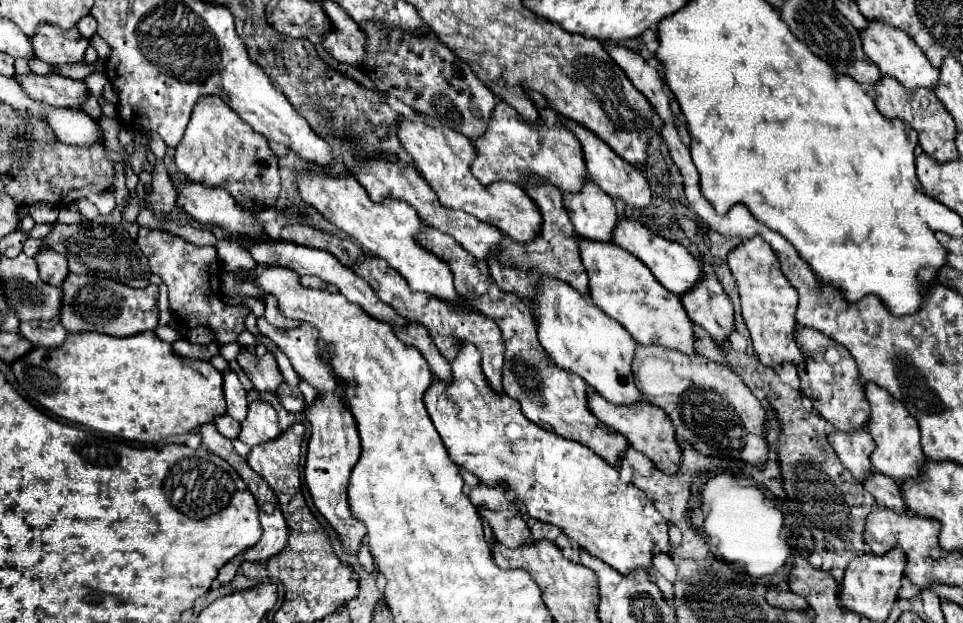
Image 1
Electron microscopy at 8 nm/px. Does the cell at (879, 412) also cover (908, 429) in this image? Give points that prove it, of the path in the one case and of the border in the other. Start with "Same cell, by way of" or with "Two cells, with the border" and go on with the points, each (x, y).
Same cell, by way of (893, 437)

